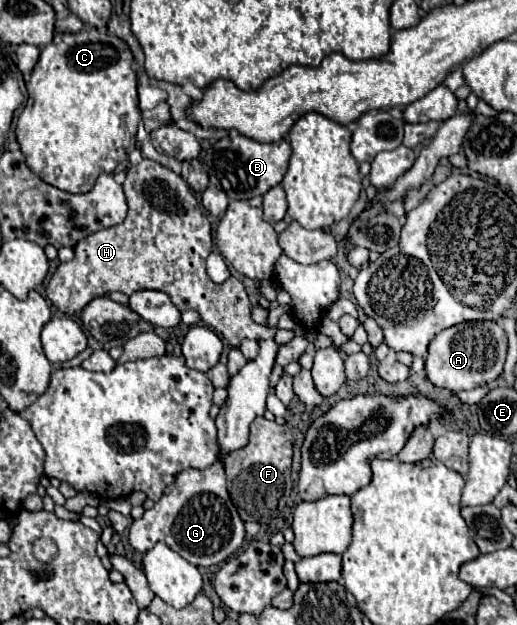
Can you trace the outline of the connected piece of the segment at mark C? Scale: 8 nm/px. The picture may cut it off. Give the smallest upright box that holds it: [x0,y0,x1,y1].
[16,27,142,193]

